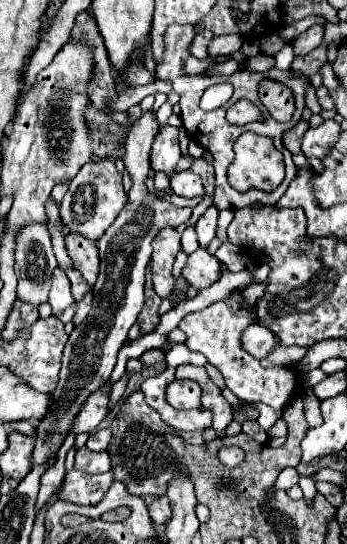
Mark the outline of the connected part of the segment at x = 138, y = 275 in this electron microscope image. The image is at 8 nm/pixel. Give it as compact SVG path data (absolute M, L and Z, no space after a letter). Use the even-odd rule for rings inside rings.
M144 111L128 131L128 137L124 143L126 147L124 165L130 171L134 185L128 193L128 203L124 205L116 221L108 227L108 231L102 235L102 239L96 243L100 251L100 275L92 287L92 293L94 293L92 311L68 335L64 355L62 355L60 381L52 391L54 395L50 395L52 403L46 415L36 425L36 437L34 437L36 443L30 455L32 465L44 465L46 469L50 469L56 463L58 449L64 443L82 405L96 389L100 389L110 379L110 373L116 365L116 355L126 341L128 329L134 325L138 313L144 307L144 273L152 255L154 235L166 225L178 227L192 215L190 207L178 209L172 203L162 201L146 191L144 179L150 175L148 155L150 155L154 135L158 133L158 127L160 123L154 111ZM156 203L162 203L162 207L158 207Z

